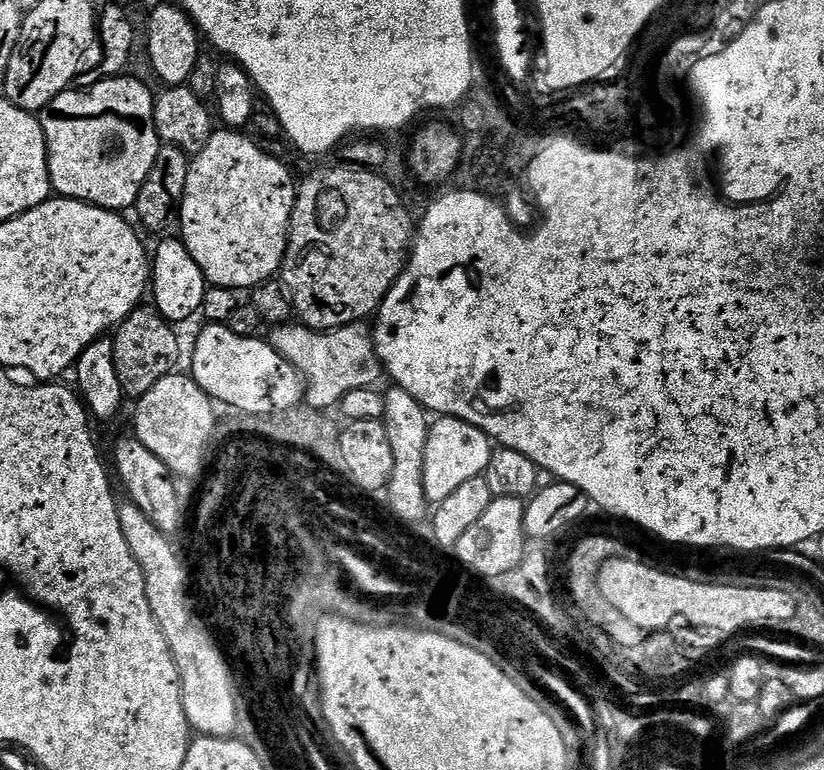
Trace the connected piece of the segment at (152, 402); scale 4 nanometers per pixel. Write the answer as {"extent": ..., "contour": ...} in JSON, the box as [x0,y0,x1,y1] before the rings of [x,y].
{"extent":[134,374,218,481],"contour":[[[173,374],[150,386],[150,390],[146,390],[146,394],[139,397],[135,404],[134,436],[162,460],[173,477],[199,481],[214,456],[212,443],[216,440],[218,408],[212,397],[206,394],[206,390],[202,390],[202,386],[198,386],[191,375]]]}

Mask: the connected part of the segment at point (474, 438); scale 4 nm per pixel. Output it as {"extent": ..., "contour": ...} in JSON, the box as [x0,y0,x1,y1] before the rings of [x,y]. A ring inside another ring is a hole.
{"extent":[422,416,494,505],"contour":[[[441,416],[431,421],[426,438],[426,462],[422,466],[422,482],[429,505],[441,504],[458,486],[470,478],[483,476],[494,451],[493,441],[481,428],[453,416]]]}

